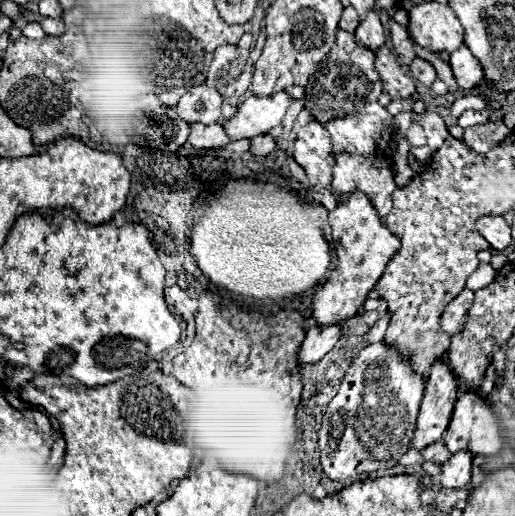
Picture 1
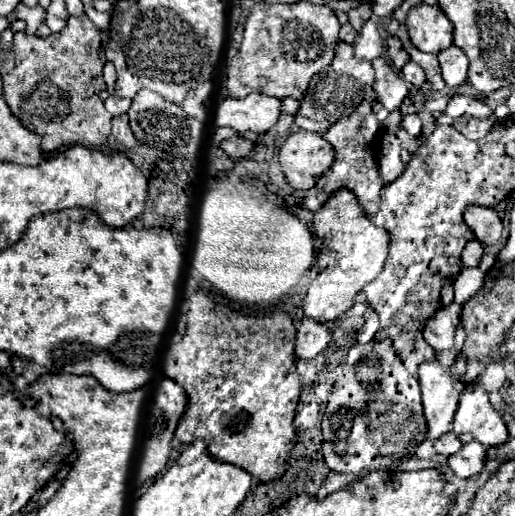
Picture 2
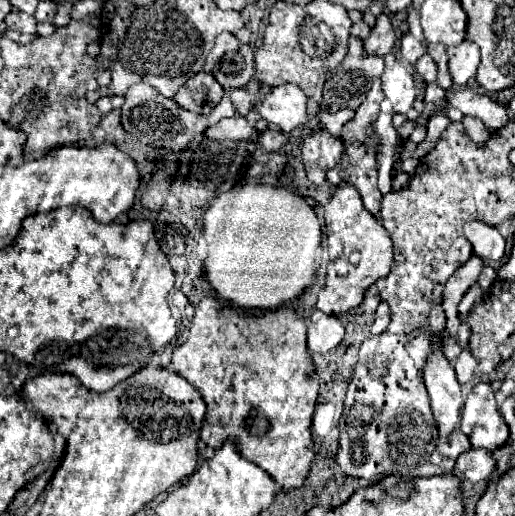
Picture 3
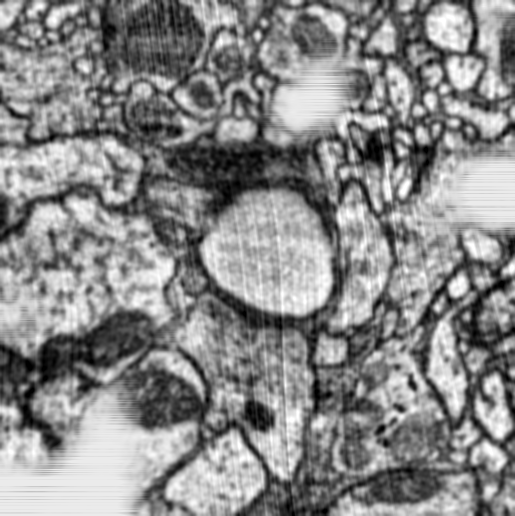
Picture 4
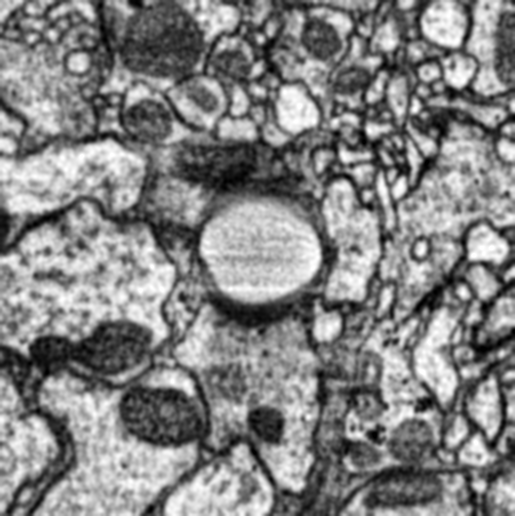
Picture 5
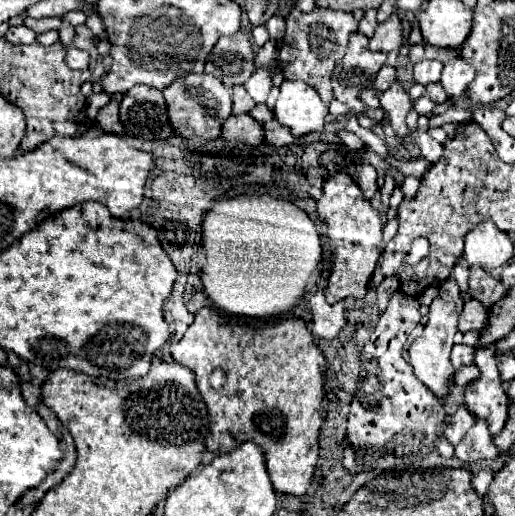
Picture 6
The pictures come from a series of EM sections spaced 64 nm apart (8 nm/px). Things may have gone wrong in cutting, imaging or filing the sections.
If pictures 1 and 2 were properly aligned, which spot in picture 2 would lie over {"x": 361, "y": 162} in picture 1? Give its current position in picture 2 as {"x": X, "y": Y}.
{"x": 353, "y": 164}

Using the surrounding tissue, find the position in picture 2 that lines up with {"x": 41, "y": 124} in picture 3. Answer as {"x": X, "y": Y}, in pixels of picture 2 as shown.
{"x": 57, "y": 120}

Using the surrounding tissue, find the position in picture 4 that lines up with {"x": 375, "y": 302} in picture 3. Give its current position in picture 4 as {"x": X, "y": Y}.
{"x": 382, "y": 316}

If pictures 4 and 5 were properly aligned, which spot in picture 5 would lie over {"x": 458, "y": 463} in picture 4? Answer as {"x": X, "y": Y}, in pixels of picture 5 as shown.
{"x": 447, "y": 466}

